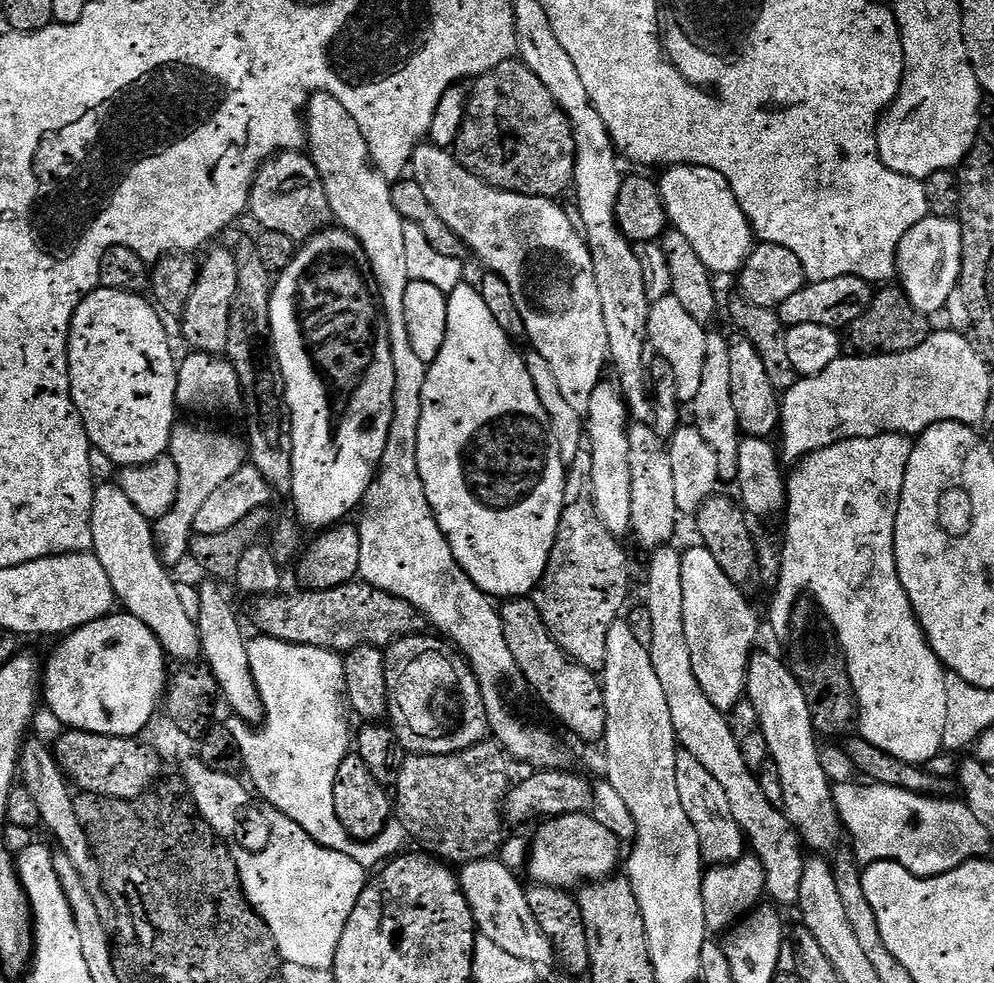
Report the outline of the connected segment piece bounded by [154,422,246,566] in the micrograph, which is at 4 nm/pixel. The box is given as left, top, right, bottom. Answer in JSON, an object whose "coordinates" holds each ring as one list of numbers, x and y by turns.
{"coordinates":[[180,422,172,429,167,455,171,456,174,466,178,466,178,494,172,509,162,519,155,521,154,531,160,561,166,566,173,566,172,564,180,564,184,559,189,559,194,518,198,518,198,510,202,510,206,498,210,498,218,486,223,486,227,480,234,478,234,474,238,474,238,470,246,466,246,444,241,437,239,440,216,428]]}

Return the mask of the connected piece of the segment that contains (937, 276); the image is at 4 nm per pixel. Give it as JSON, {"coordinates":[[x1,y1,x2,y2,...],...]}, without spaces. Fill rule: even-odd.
{"coordinates":[[931,214,922,222,918,222,918,226,914,226,914,230,906,234,906,238,902,238,896,251,898,284,918,311,925,314,943,313,950,294,961,287,964,270,963,238,959,219]]}

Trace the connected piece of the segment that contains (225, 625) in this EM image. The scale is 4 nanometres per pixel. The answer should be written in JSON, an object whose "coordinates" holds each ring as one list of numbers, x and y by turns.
{"coordinates":[[216,582,199,585,200,614,198,627,200,630,200,650,203,663,214,674,220,687,223,703,228,703,236,711,240,720,248,724,260,726,265,723,264,703,256,685,254,671,254,656,250,651,250,644,244,641,244,632,240,629,240,620,228,601,228,596,223,592,221,585]]}

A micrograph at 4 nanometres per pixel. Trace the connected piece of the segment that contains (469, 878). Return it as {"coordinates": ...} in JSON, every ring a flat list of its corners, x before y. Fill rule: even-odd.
{"coordinates":[[500,858,465,864,459,869,458,879,474,914,479,935,490,938,490,942,495,942,500,949,514,954,514,958,522,958,522,962,537,966,553,963,552,939,542,934,542,926,538,926,538,918,534,918,534,910,530,910,525,885,520,885,519,878]]}

